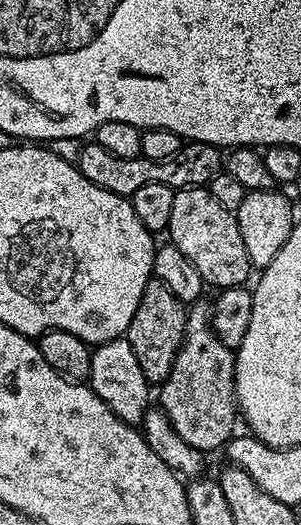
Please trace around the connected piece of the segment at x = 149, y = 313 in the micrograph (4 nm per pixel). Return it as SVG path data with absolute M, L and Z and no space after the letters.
M154 277L149 279L146 289L142 289L142 301L138 301L138 309L134 309L134 317L126 332L130 347L134 349L134 356L138 359L139 368L142 369L149 384L163 383L164 378L170 373L170 365L174 365L174 357L184 340L184 330L187 324L188 313L185 304L180 303L178 297L174 297L174 293L170 293L170 289L166 289L166 285L162 285L162 281L158 281Z

